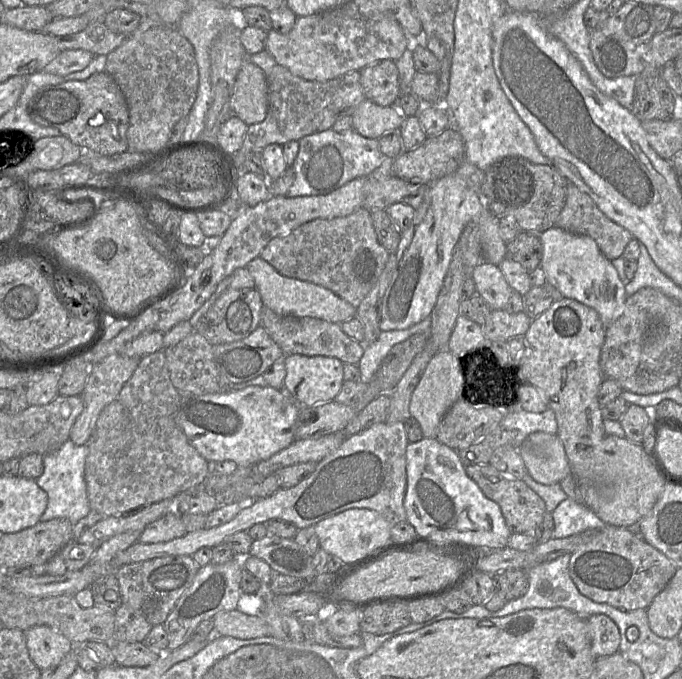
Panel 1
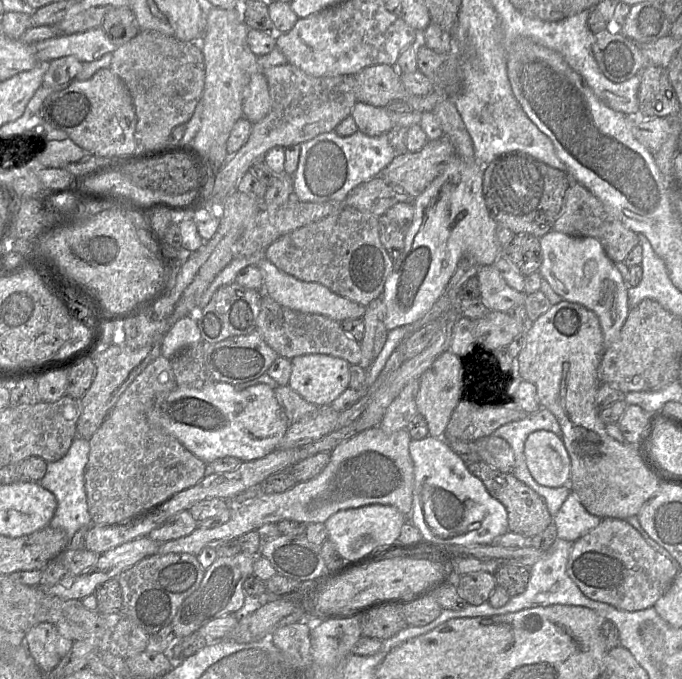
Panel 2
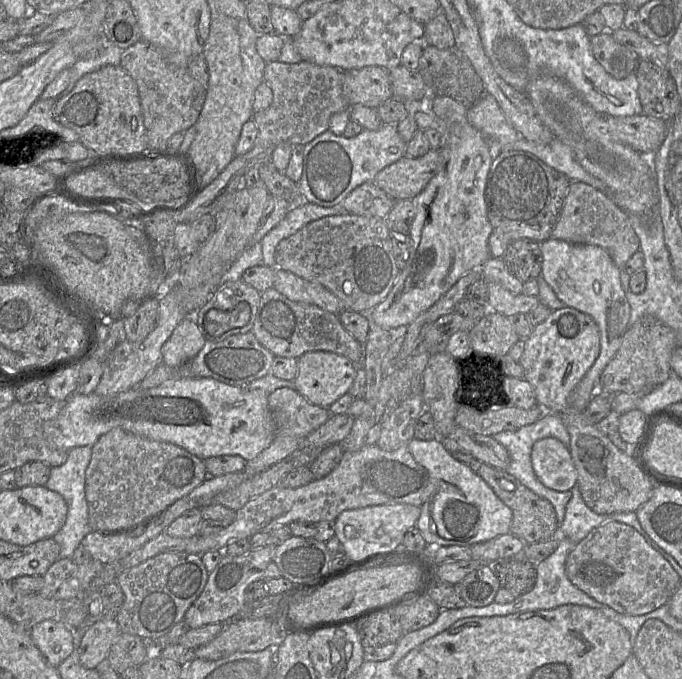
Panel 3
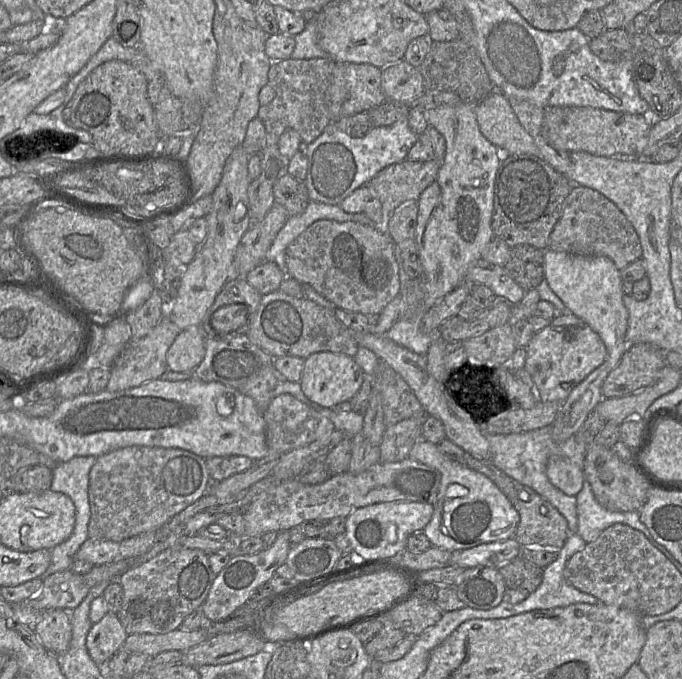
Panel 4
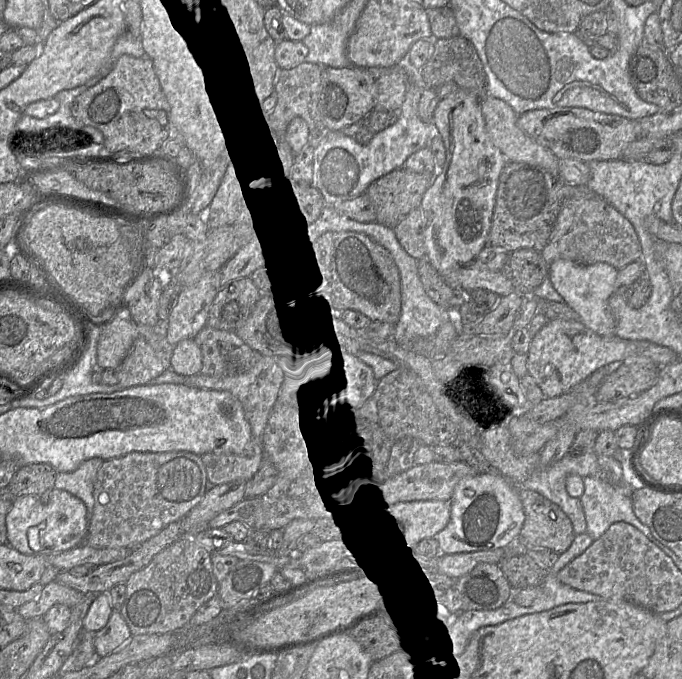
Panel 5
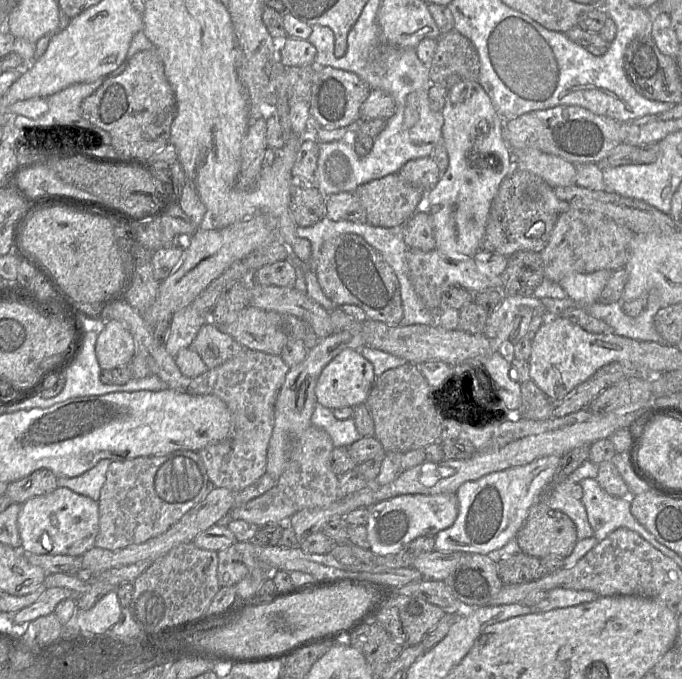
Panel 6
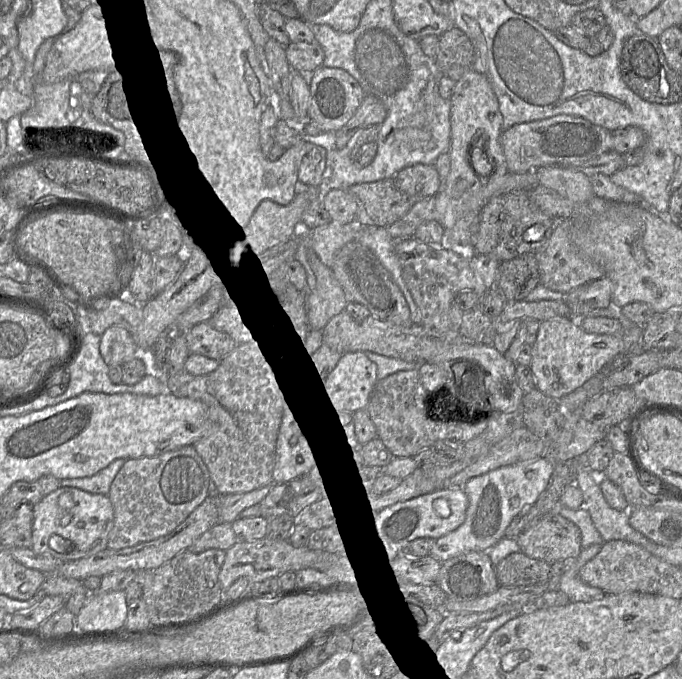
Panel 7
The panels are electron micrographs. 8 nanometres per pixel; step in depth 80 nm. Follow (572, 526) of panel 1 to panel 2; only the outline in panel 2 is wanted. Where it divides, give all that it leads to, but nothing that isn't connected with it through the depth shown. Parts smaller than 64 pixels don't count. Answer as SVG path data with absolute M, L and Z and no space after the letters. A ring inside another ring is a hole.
M571 491L553 521L559 539L575 542L597 527L602 518L588 512L579 501L577 494Z

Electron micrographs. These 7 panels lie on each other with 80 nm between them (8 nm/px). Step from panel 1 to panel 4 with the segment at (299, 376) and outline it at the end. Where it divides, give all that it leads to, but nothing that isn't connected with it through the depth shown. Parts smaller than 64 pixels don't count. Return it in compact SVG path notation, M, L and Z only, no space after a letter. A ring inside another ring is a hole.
M316 352L304 360L299 383L308 399L321 407L333 408L341 402L351 400L360 389L365 378L364 371L355 359L343 353Z

